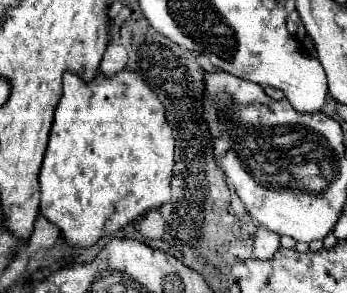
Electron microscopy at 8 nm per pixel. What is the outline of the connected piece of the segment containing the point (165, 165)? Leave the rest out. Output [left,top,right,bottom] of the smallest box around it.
[39,69,175,247]

